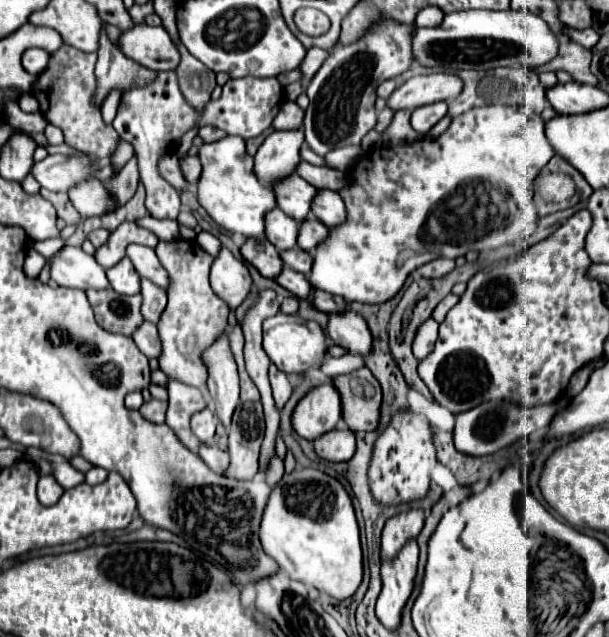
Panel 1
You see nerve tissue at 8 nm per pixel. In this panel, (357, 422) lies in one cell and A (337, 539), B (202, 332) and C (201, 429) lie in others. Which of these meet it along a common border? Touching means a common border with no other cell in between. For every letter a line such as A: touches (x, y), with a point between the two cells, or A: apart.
A: apart
B: apart
C: apart

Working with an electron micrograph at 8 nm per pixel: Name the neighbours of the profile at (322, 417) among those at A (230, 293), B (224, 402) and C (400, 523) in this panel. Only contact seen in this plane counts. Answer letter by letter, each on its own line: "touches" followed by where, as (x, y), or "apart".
A: apart
B: apart
C: apart

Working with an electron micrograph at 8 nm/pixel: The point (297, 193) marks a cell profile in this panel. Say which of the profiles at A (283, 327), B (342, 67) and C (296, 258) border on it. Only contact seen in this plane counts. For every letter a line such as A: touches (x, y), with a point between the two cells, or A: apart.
A: apart
B: apart
C: apart

